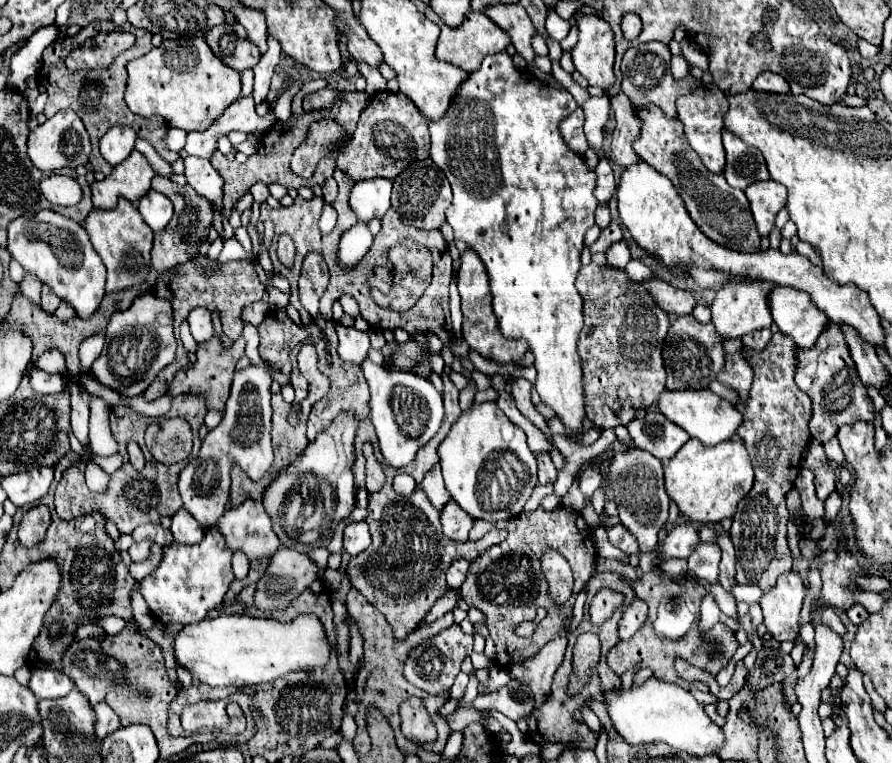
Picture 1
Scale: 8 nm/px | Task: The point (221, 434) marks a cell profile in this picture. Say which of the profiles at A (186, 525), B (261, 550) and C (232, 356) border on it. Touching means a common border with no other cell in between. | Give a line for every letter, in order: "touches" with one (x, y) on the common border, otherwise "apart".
A: touches (194, 518)
B: touches (219, 518)
C: touches (229, 392)

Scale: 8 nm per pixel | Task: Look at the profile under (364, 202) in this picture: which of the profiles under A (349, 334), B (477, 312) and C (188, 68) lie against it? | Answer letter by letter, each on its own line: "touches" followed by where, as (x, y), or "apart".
A: apart
B: apart
C: apart

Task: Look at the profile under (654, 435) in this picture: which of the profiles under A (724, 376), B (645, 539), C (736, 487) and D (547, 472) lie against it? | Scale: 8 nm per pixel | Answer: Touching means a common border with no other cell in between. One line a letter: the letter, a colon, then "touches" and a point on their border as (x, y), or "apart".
A: apart
B: touches (650, 453)
C: touches (676, 452)
D: apart

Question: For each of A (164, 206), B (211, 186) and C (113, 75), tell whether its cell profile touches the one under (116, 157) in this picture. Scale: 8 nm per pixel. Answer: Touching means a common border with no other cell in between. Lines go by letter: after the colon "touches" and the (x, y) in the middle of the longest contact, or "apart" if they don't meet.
A: apart
B: apart
C: touches (114, 126)

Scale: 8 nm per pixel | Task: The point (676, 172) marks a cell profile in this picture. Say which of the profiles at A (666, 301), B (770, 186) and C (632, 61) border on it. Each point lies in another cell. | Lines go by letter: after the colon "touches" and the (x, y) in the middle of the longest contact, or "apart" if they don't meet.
A: apart
B: touches (751, 213)
C: touches (659, 108)

